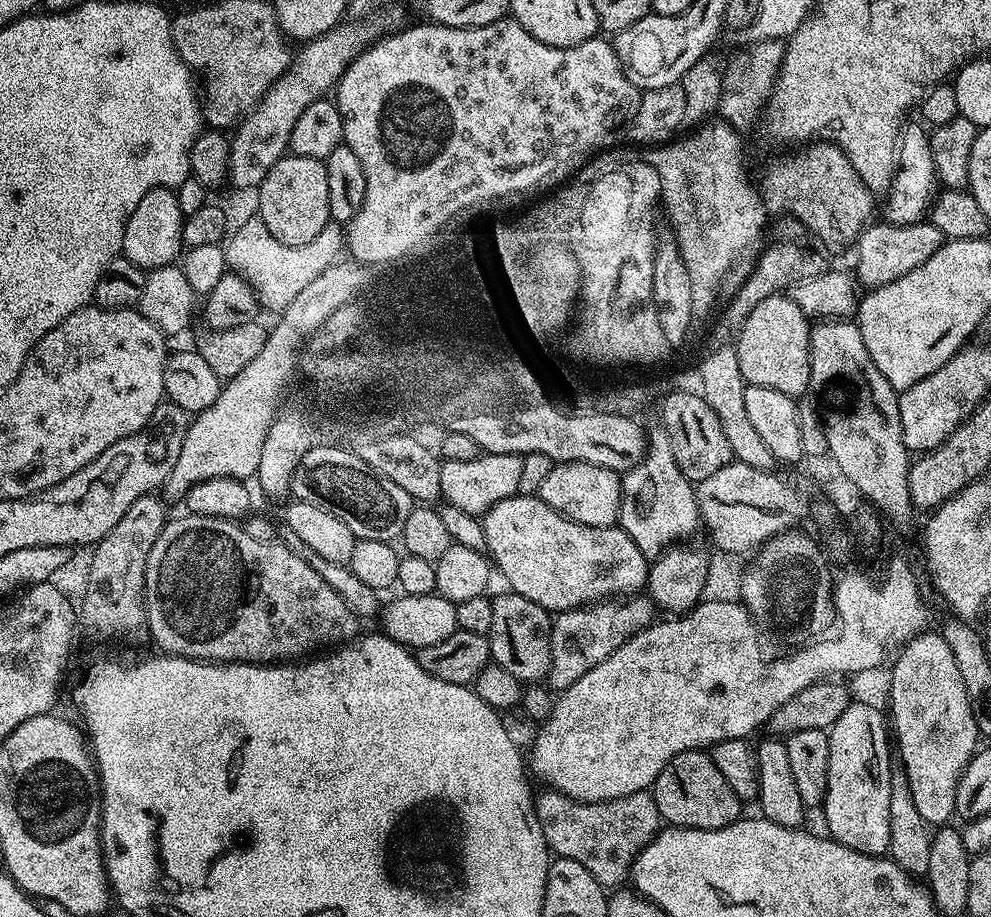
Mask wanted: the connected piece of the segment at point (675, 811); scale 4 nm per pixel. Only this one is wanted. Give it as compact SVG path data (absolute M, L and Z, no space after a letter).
M704 750L683 752L674 758L658 774L650 789L660 811L661 821L674 828L724 828L741 819L741 800L730 790L730 782L722 778L722 770L714 766L711 755Z

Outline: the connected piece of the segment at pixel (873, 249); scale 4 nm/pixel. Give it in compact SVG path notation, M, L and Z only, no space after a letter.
M931 222L919 224L876 223L869 223L854 245L857 270L855 273L858 275L859 283L863 287L865 284L865 289L868 290L881 288L884 284L889 284L910 274L910 270L922 266L922 262L926 262L926 258L930 258L930 254L934 254L946 243L946 237L942 234L942 230L938 230L938 226L934 226Z

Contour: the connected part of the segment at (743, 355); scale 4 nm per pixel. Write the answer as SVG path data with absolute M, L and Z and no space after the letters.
M788 294L771 296L758 302L746 318L734 345L738 370L742 370L745 385L770 386L782 394L799 398L809 391L810 378L810 320Z

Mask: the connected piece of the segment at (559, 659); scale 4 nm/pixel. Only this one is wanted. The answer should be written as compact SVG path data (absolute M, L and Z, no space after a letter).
M636 594L631 598L609 599L591 606L571 608L569 612L555 613L550 638L550 670L546 677L549 689L563 690L574 686L582 674L594 670L598 662L606 662L618 646L622 646L634 634L653 623L658 609L651 599L644 594Z

